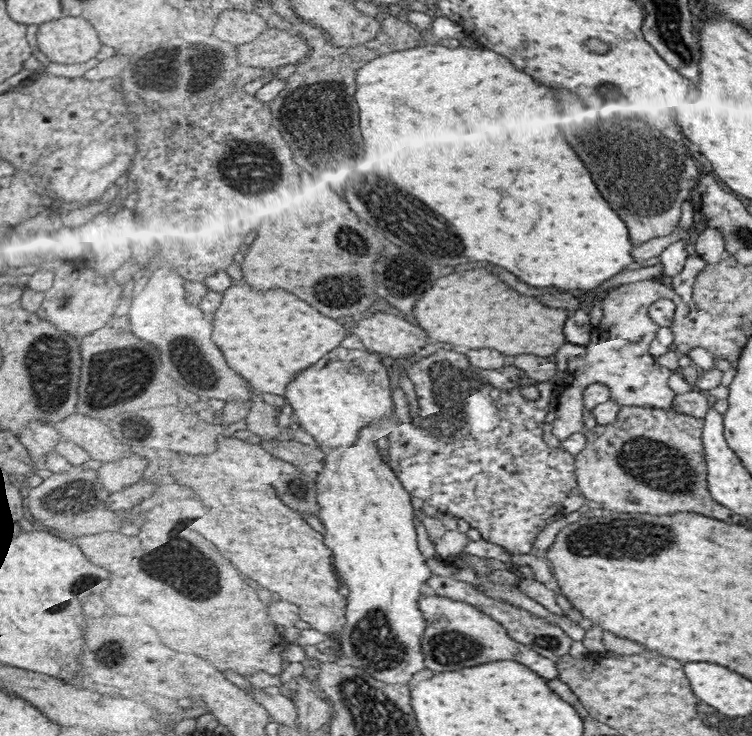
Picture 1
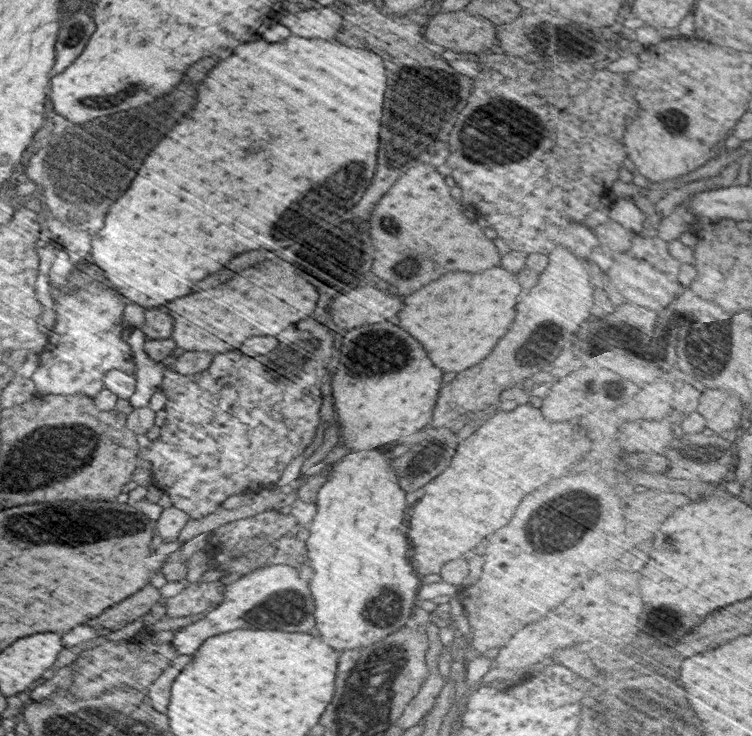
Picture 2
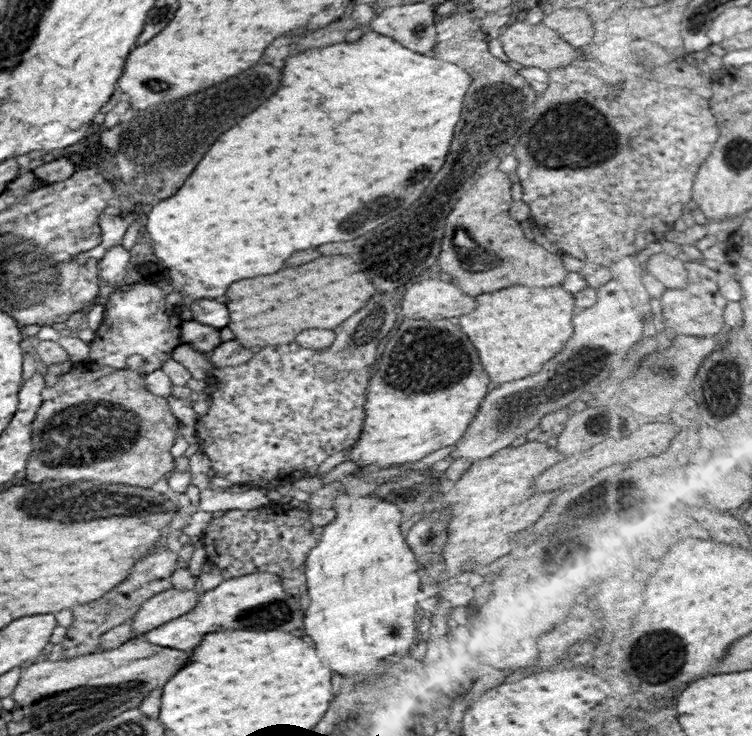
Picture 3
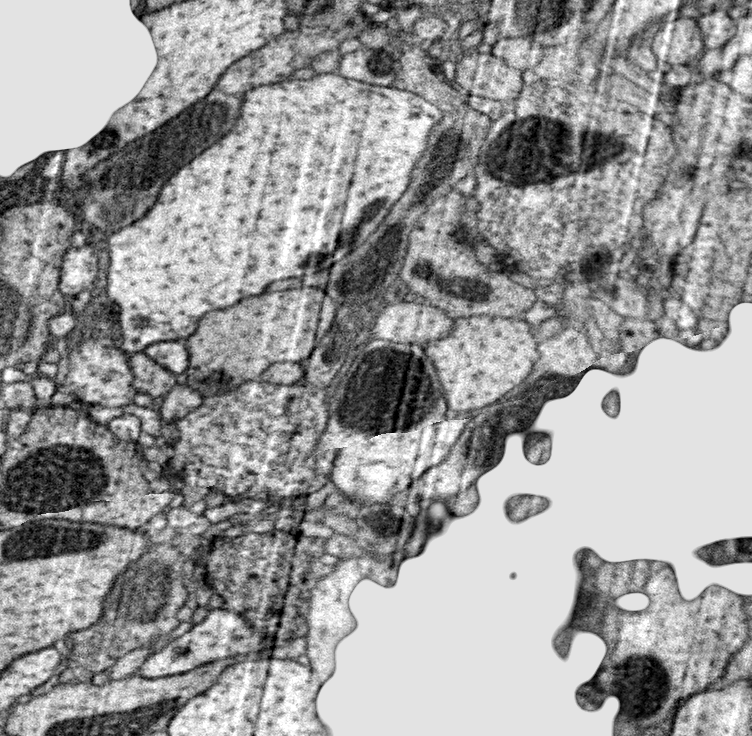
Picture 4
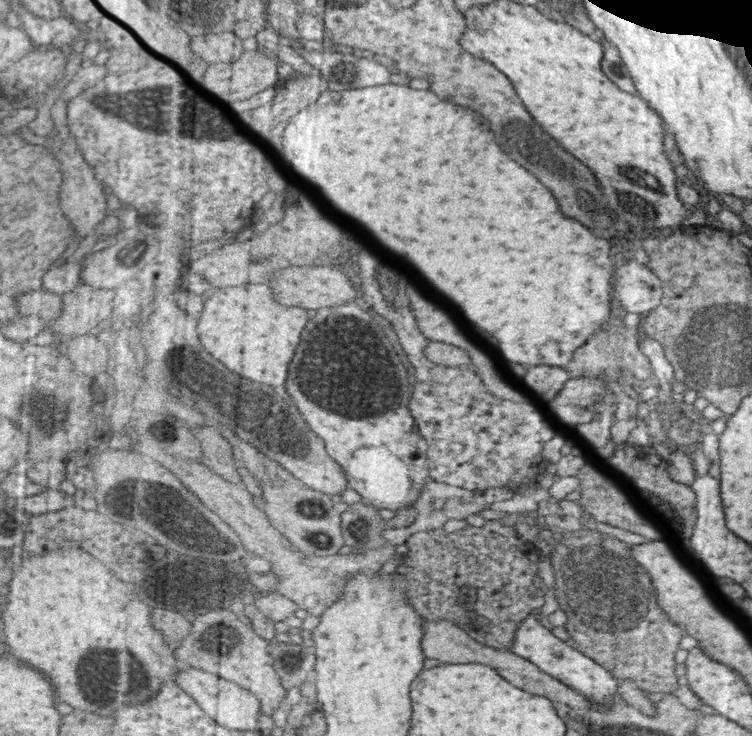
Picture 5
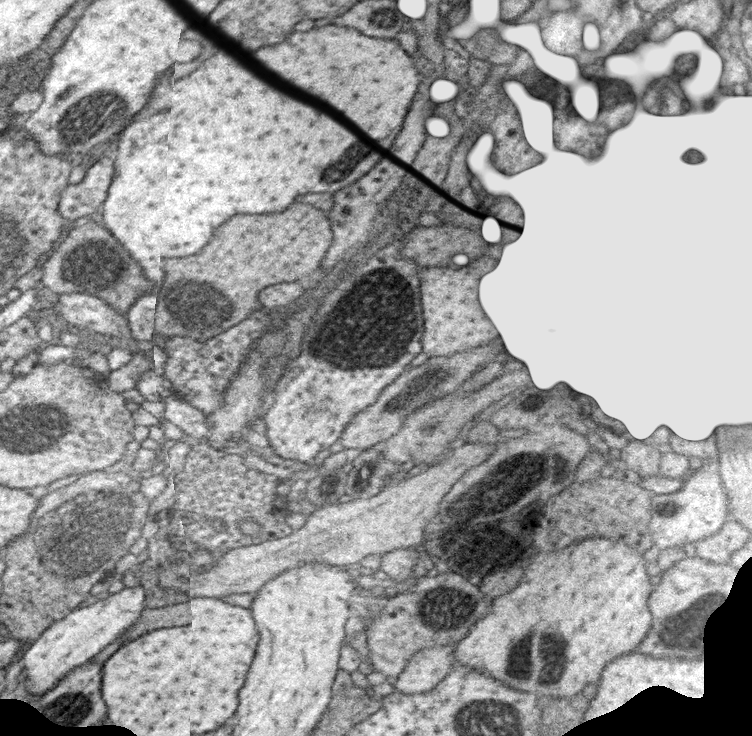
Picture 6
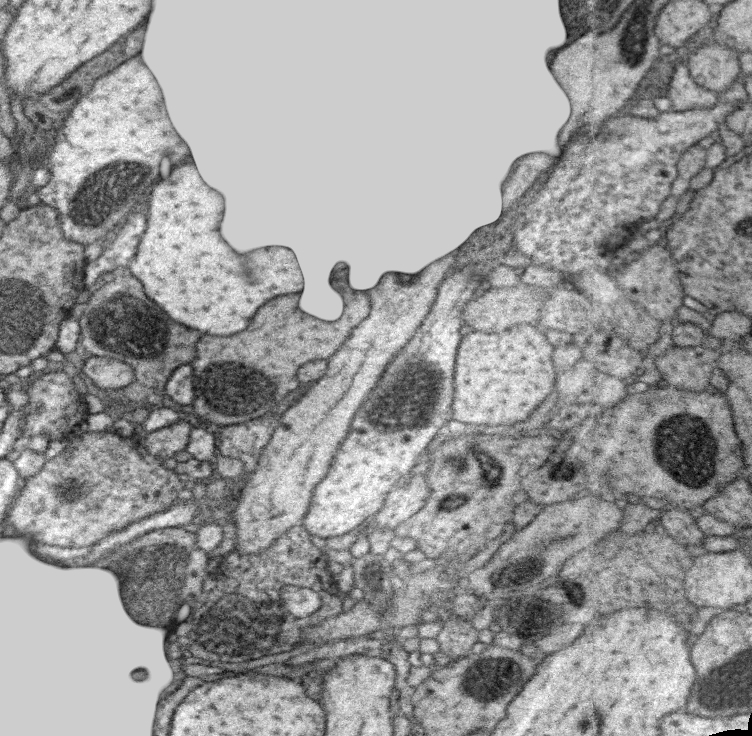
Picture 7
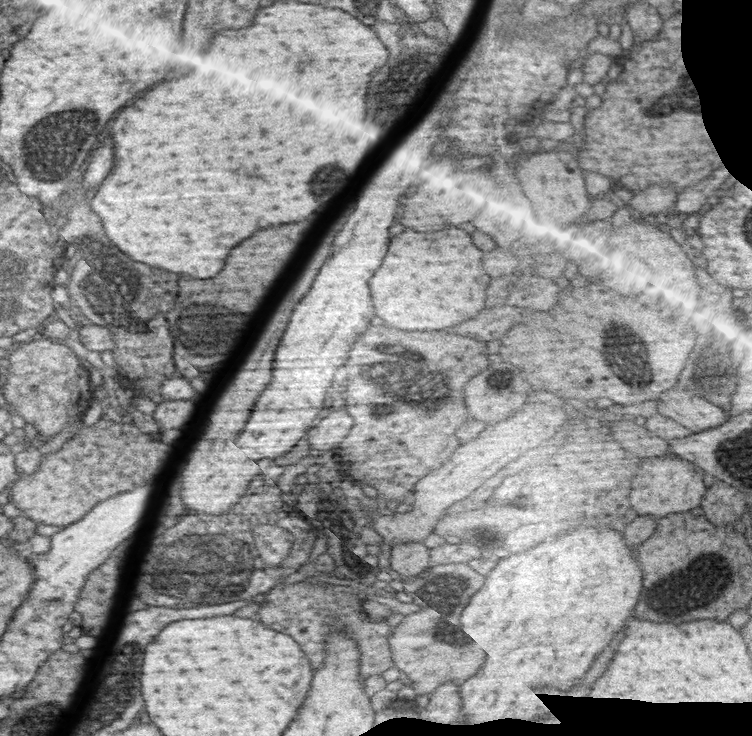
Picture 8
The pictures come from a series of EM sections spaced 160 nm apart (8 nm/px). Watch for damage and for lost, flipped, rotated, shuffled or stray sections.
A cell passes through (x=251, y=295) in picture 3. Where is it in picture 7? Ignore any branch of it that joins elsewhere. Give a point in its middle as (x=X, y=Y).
(x=232, y=377)

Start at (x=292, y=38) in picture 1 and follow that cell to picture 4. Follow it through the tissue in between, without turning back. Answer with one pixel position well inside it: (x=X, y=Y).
(x=482, y=74)

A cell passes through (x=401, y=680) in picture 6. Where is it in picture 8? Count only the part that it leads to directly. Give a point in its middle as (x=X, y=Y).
(x=444, y=708)

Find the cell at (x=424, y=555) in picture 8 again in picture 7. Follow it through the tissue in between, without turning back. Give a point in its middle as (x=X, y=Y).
(x=456, y=637)

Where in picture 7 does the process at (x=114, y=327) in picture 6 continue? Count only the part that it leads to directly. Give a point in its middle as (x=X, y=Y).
(x=104, y=373)

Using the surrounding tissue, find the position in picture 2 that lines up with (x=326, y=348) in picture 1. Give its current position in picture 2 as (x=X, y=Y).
(x=406, y=327)

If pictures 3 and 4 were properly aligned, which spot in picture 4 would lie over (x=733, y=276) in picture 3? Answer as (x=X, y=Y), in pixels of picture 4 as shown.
(x=690, y=293)

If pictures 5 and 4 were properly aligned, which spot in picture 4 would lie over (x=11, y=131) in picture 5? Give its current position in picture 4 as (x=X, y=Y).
(x=733, y=174)

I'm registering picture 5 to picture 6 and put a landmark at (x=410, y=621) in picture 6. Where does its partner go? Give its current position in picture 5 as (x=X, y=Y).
(x=253, y=668)

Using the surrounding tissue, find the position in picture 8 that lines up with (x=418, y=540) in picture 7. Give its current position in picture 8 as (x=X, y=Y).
(x=361, y=449)

